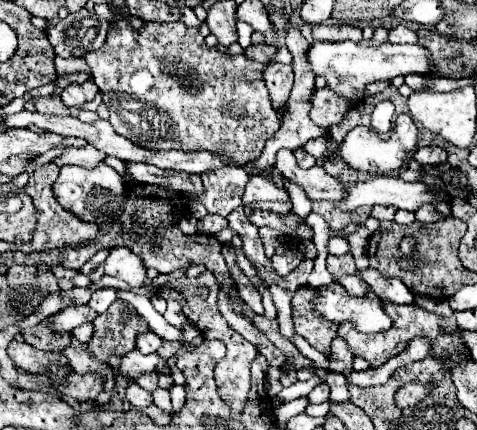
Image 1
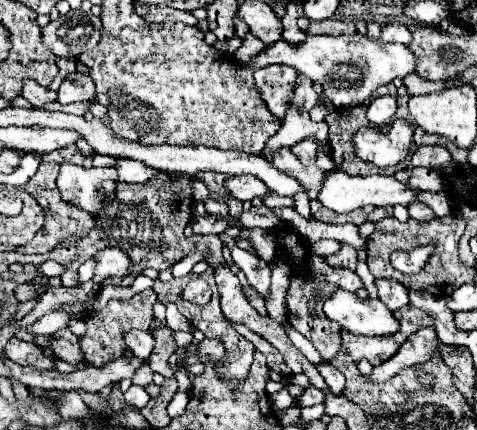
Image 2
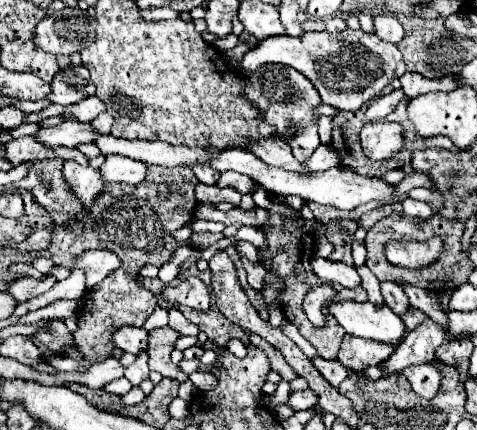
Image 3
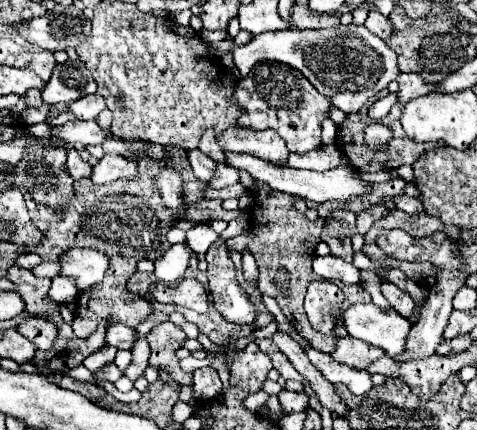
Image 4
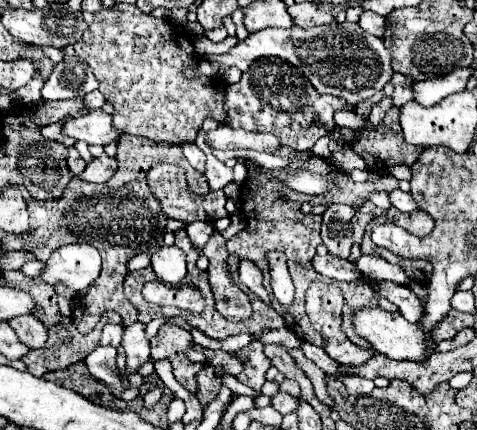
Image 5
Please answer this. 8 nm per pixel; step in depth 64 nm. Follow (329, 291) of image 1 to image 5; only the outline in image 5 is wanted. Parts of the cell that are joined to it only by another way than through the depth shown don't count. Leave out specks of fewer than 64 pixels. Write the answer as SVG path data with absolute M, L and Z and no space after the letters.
M362 308L362 310L354 312L352 322L354 322L354 328L356 328L358 336L366 338L374 346L374 350L378 350L384 356L390 356L392 360L424 362L436 352L436 346L428 346L428 338L420 330L420 326L418 324L410 324L398 312L386 312L382 308Z

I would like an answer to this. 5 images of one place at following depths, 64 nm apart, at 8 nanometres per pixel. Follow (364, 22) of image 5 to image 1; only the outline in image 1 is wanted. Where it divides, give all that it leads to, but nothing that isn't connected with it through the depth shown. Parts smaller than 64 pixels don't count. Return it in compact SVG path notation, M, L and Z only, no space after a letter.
M396 26L388 32L388 42L394 44L416 44L416 32L408 30L406 26Z

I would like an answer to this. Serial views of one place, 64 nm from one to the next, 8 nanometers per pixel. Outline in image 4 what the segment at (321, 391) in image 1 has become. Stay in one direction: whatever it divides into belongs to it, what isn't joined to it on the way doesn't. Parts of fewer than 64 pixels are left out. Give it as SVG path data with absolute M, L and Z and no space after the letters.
M282 390L278 394L278 400L280 400L280 406L282 406L284 414L302 412L302 408L308 408L308 398L302 392L296 394L296 392L290 392L290 390Z

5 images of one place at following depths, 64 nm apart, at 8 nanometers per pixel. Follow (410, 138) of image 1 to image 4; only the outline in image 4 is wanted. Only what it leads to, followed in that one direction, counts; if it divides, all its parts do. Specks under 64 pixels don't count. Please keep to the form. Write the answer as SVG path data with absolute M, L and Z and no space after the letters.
M370 124L364 130L364 138L370 144L370 148L380 148L392 138L392 132L386 126L382 126L382 124Z

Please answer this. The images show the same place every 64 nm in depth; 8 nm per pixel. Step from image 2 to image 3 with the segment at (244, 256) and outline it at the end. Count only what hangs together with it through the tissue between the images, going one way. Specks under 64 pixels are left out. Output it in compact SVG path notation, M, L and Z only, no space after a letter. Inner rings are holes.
M192 232L190 236L190 244L196 248L196 250L206 250L208 246L216 244L220 238L224 238L223 233L212 232ZM240 254L240 260L242 260L242 264L244 264L246 272L248 272L248 284L250 284L252 288L256 288L256 290L262 290L262 280L264 280L264 276L266 276L264 266L262 266L260 262L250 264L242 254Z

